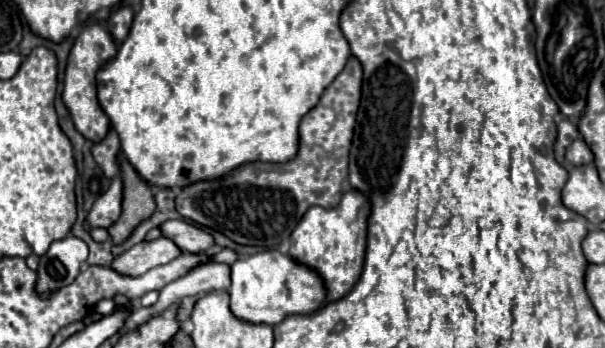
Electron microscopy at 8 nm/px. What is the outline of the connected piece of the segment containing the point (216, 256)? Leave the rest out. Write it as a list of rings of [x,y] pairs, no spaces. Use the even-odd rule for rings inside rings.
[[[224,248],[217,253],[211,254],[209,262],[224,263],[231,266],[236,260],[238,260],[238,258],[239,255],[236,252]]]

